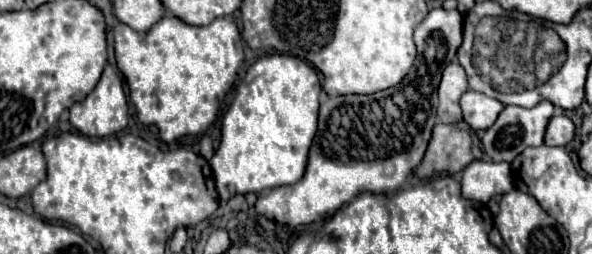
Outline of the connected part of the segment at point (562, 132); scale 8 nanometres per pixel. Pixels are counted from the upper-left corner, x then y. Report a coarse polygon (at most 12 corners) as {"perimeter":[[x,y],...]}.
{"perimeter":[[554,115],[544,143],[568,145],[576,127],[570,117]]}

